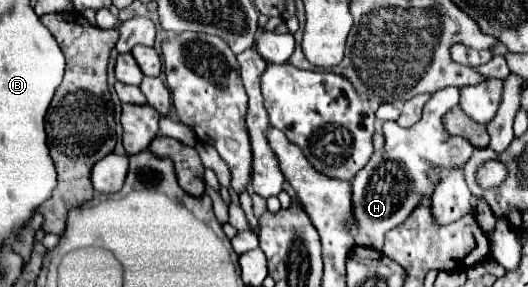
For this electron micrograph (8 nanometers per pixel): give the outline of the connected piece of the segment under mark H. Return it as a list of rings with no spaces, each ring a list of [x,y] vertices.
[[[445,87],[435,91],[423,109],[423,117],[411,129],[403,129],[397,121],[383,123],[385,147],[375,151],[369,159],[367,167],[361,169],[351,181],[351,205],[353,205],[353,223],[349,223],[349,231],[355,239],[355,245],[371,247],[381,251],[383,237],[389,229],[403,223],[413,211],[415,203],[421,201],[425,193],[433,191],[433,183],[427,179],[427,171],[433,167],[453,169],[463,167],[473,153],[473,147],[467,139],[451,135],[443,127],[443,115],[459,105],[459,89]]]

